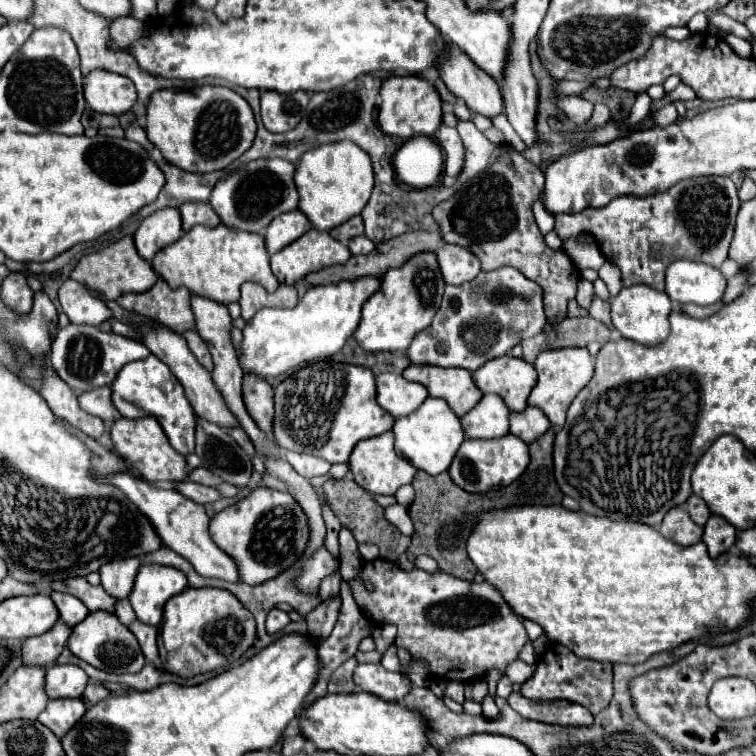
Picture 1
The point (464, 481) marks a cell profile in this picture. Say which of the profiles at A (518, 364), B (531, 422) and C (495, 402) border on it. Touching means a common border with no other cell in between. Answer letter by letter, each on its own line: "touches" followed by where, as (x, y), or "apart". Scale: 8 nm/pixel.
A: apart
B: touches (519, 438)
C: touches (487, 438)

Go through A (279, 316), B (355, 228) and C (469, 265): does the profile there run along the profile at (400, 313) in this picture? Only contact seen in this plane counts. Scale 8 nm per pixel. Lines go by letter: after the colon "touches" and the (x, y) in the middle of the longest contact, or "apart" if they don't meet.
A: touches (363, 304)
B: apart
C: touches (439, 269)

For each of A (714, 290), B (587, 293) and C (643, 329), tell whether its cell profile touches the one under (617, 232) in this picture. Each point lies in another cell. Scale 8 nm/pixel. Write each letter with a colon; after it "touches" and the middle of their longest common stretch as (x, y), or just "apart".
A: touches (687, 259)
B: apart
C: touches (645, 285)

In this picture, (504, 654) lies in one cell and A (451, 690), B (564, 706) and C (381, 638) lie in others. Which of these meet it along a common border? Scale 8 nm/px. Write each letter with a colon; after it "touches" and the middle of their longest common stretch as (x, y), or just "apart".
A: touches (457, 680)
B: apart
C: touches (390, 623)

